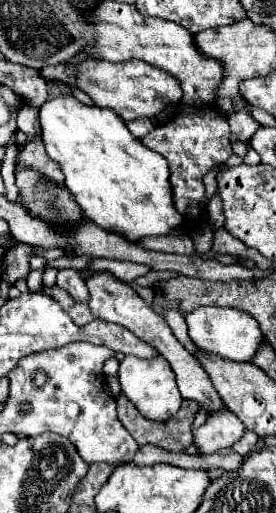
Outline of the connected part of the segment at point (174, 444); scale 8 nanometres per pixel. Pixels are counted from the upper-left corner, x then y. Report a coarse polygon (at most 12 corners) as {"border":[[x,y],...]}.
{"border":[[125,395],[117,397],[123,427],[139,445],[181,453],[193,445],[199,405],[183,399],[173,419],[143,419]]}

